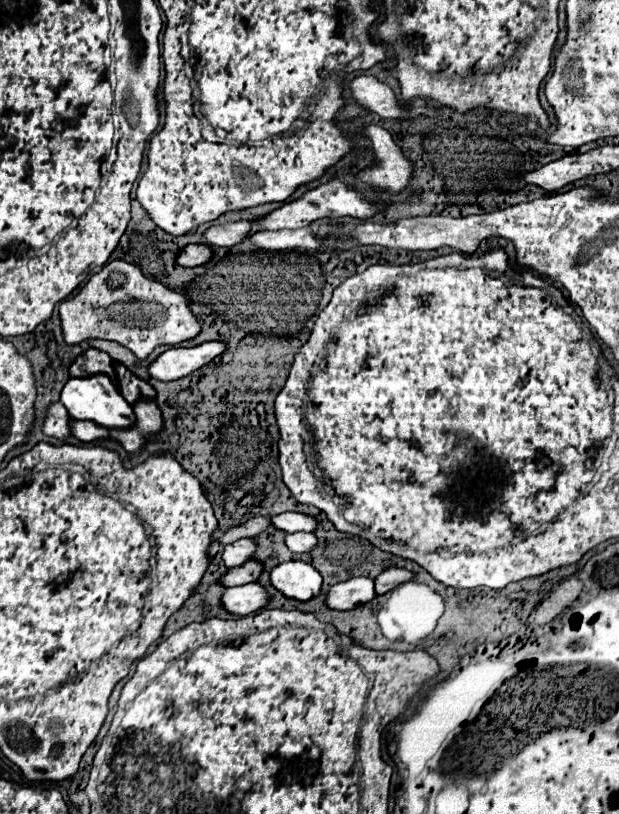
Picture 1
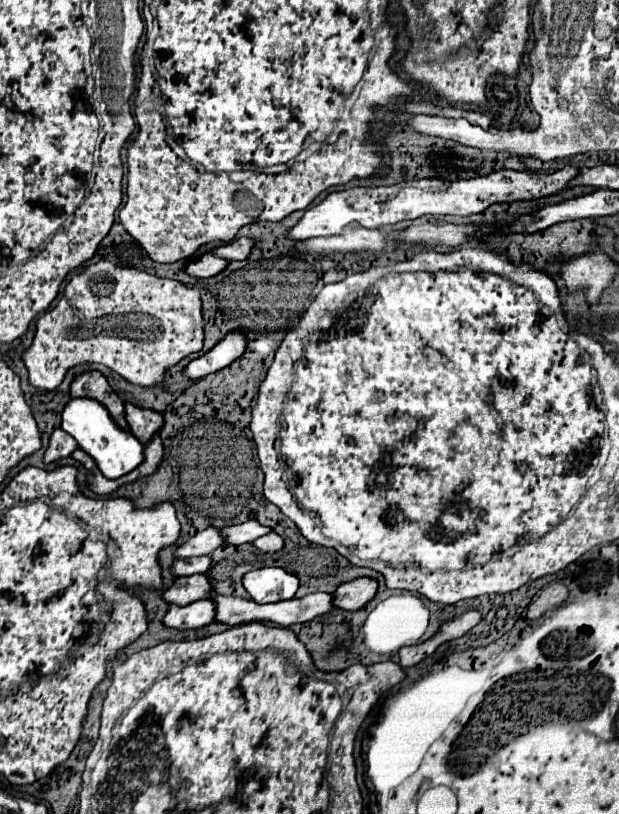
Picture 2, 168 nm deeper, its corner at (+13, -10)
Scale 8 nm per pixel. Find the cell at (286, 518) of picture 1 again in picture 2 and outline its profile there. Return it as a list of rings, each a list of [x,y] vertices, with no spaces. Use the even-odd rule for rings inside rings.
[[[248,520],[244,524],[236,524],[236,526],[226,526],[224,528],[226,534],[230,534],[230,544],[246,544],[246,542],[254,542],[264,534],[270,534],[272,528],[262,526],[258,520]]]

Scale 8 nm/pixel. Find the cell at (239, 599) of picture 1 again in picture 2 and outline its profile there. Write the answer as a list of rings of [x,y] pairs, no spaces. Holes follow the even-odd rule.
[[[198,600],[192,602],[188,606],[174,606],[170,604],[166,616],[164,616],[164,624],[170,628],[204,628],[208,624],[216,622],[216,602],[212,600]]]

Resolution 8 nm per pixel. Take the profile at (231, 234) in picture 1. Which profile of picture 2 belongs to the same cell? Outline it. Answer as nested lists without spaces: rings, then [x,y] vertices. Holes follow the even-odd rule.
[[[242,236],[242,238],[236,238],[236,240],[228,242],[228,244],[216,246],[212,250],[212,254],[216,254],[218,258],[224,258],[224,260],[244,260],[250,254],[252,246],[254,246],[254,240]]]

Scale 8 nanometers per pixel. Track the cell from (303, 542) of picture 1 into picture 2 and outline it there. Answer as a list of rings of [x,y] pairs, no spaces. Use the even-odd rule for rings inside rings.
[[[270,532],[264,538],[258,538],[258,542],[254,542],[254,546],[266,554],[276,554],[276,552],[284,550],[284,538],[278,536],[276,532]]]

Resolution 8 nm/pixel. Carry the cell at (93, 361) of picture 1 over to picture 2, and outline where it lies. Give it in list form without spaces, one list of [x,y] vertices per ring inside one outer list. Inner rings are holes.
[[[84,372],[74,378],[70,386],[70,396],[72,398],[94,398],[102,406],[108,408],[110,416],[118,422],[120,428],[128,430],[126,420],[124,420],[124,402],[118,398],[118,394],[110,388],[108,380],[100,372]]]

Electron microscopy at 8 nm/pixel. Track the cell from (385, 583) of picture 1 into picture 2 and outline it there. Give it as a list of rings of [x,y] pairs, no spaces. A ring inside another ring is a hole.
[[[356,578],[352,582],[340,584],[334,592],[334,600],[338,608],[344,610],[360,610],[364,608],[378,592],[378,580],[374,578]]]

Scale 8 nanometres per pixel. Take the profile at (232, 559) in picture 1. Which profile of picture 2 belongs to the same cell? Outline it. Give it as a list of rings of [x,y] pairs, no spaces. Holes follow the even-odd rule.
[[[200,556],[200,558],[186,558],[186,560],[176,560],[174,562],[174,574],[178,576],[192,576],[198,572],[208,572],[210,568],[210,556]]]

